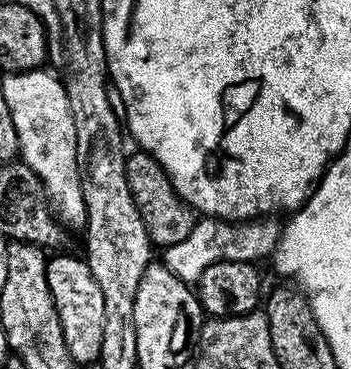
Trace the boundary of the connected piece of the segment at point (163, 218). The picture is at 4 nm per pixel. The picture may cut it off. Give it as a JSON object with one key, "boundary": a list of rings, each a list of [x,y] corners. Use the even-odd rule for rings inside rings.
{"boundary":[[[139,148],[135,155],[127,157],[126,175],[136,208],[140,208],[140,220],[144,220],[151,243],[155,247],[165,248],[186,239],[194,227],[196,212],[178,194],[172,180],[166,175],[166,169],[151,154]]]}

